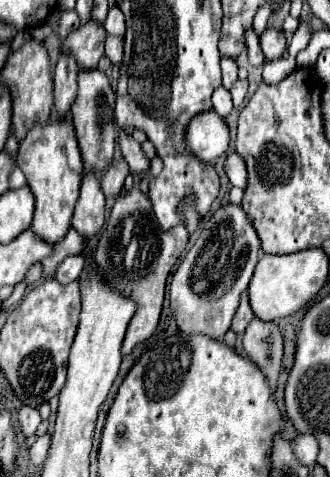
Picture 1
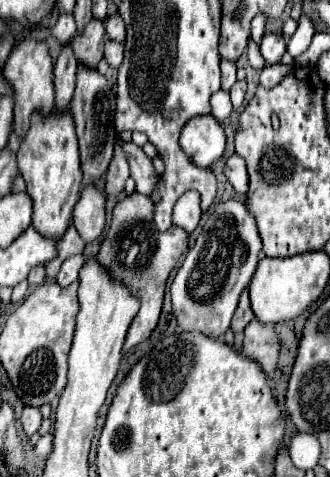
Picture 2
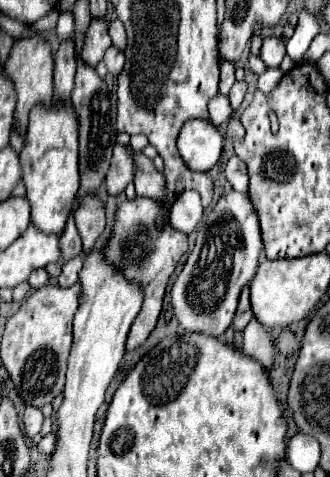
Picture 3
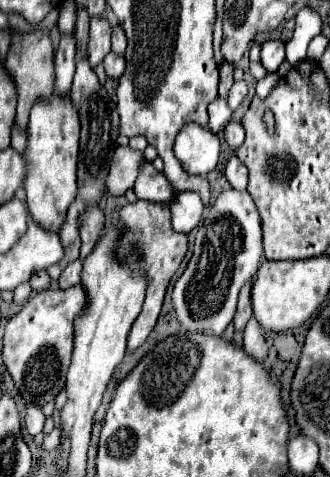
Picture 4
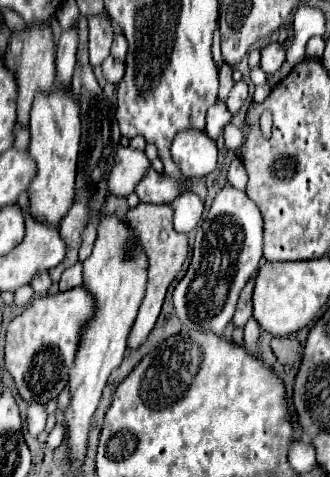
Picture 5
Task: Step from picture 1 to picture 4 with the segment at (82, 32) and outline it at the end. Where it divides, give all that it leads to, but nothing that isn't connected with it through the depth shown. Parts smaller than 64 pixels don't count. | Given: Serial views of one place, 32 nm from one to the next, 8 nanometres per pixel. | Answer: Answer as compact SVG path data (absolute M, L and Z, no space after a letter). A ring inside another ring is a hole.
M90 18L90 42L88 42L88 62L96 68L104 56L110 52L110 34L112 28L106 18Z

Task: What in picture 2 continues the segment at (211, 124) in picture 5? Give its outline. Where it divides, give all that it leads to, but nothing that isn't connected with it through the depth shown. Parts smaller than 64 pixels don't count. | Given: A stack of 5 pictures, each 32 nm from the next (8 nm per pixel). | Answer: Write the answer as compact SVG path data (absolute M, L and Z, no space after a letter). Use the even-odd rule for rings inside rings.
M218 90L216 96L212 96L212 100L210 100L210 108L212 108L210 114L212 114L220 124L226 122L228 116L232 113L232 104L230 104L230 96L228 96L228 92Z

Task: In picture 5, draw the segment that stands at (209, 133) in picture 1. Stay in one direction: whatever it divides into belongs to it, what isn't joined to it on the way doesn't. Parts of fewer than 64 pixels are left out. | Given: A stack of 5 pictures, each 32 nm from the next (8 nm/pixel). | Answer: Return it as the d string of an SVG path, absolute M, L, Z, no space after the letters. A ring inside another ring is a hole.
M188 130L174 138L170 156L184 178L204 178L216 168L218 150L204 132Z

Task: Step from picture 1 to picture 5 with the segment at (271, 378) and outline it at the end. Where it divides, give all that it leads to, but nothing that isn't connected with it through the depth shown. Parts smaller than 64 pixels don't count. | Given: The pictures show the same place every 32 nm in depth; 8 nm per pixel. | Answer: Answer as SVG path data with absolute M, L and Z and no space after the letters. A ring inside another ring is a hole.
M250 318L244 326L244 346L252 354L258 354L258 334L260 334L260 326L256 324L254 318Z

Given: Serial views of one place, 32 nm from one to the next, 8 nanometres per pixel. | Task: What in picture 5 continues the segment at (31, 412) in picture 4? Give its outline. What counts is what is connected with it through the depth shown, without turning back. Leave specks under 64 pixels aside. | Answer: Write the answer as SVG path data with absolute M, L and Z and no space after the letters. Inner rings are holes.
M30 404L28 406L28 414L26 414L26 422L28 422L28 430L32 436L38 436L44 432L46 426L46 408L42 404Z

